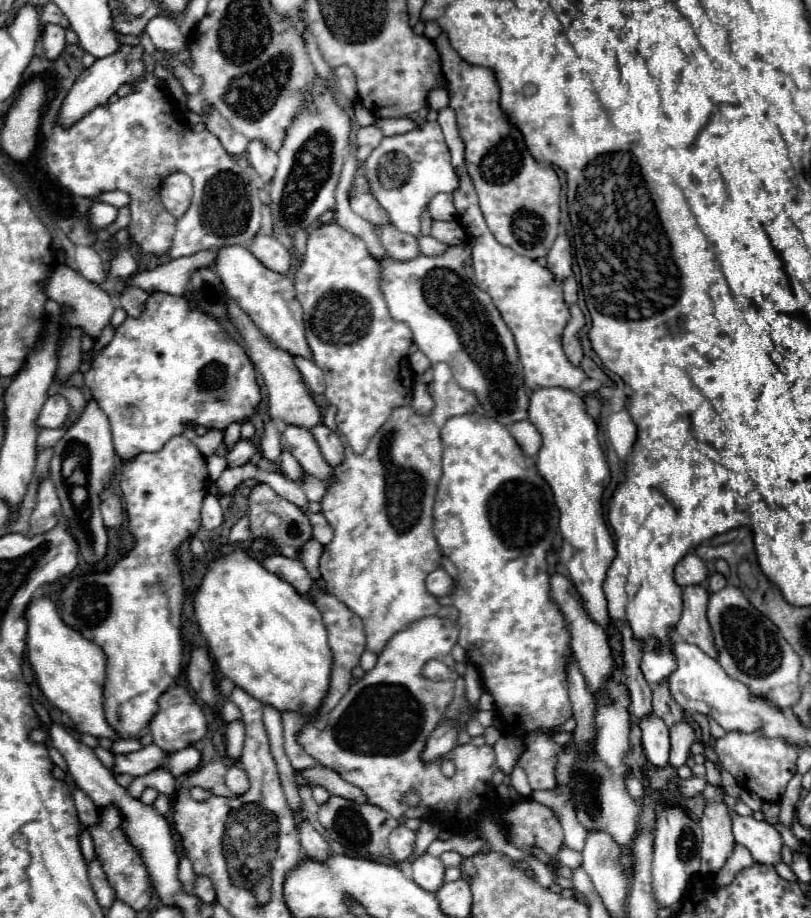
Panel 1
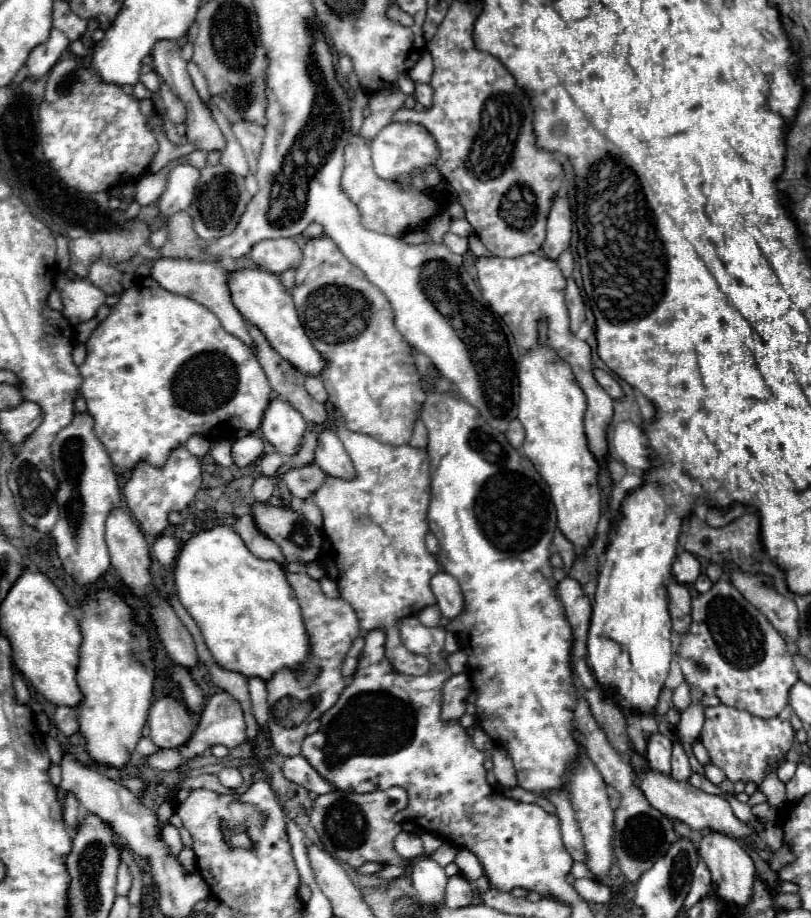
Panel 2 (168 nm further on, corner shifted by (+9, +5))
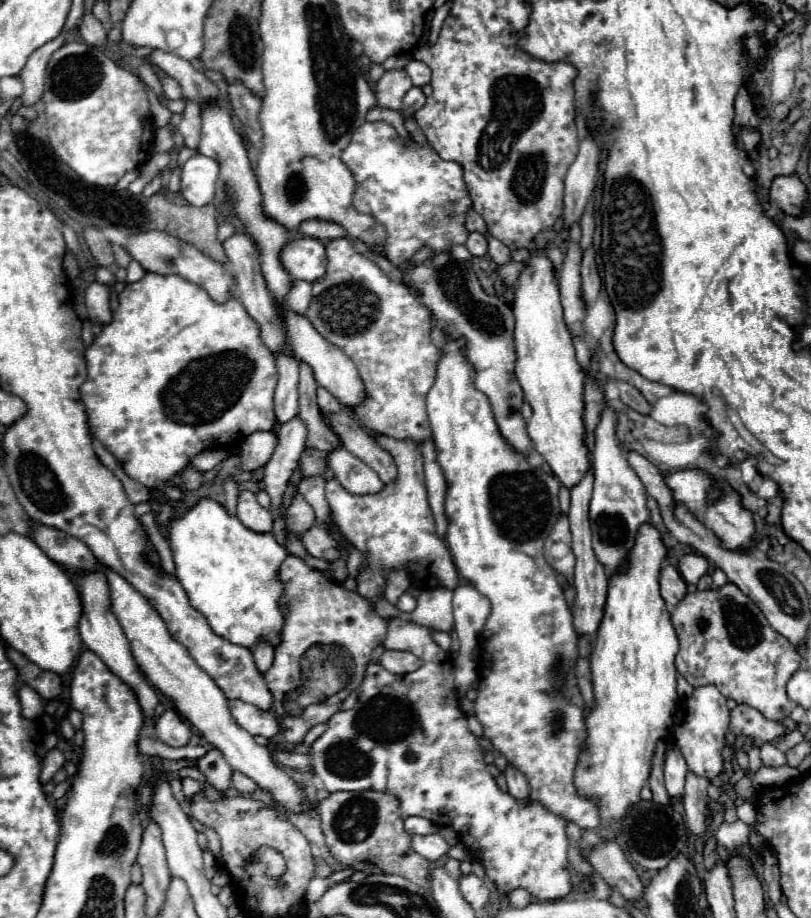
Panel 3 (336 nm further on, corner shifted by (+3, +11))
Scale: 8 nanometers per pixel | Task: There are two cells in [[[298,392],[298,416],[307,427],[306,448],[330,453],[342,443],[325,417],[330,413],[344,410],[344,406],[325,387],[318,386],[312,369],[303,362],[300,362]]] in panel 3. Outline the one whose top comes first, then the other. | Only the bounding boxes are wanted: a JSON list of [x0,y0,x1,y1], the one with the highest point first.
[[298,362,342,454],[316,386,344,417]]

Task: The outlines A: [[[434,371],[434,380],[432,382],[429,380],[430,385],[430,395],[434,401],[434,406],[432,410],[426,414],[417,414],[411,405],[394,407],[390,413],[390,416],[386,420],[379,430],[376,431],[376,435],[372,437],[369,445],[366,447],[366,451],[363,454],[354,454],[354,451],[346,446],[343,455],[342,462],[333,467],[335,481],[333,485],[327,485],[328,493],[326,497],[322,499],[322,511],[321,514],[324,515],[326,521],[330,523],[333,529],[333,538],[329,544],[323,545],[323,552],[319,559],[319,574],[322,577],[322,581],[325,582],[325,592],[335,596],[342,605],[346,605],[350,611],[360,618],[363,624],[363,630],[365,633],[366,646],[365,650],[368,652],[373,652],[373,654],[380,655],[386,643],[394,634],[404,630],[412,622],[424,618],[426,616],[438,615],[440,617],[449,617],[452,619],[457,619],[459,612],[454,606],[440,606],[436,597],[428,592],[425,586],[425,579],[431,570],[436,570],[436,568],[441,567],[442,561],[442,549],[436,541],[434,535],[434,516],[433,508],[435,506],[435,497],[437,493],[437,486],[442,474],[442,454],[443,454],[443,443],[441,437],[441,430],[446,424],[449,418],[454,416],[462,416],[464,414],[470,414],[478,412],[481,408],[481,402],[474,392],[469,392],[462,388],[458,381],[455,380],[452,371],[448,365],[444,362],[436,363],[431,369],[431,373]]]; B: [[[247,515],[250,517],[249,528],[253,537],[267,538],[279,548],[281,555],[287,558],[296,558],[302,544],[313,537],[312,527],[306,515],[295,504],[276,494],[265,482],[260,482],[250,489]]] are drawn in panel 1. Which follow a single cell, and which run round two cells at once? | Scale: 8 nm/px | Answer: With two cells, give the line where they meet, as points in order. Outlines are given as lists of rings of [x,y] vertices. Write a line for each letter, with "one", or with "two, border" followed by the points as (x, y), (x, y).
A: one
B: one

